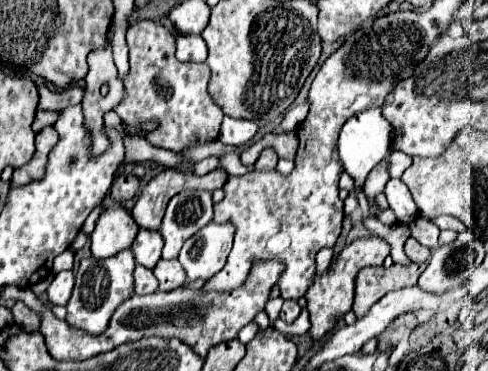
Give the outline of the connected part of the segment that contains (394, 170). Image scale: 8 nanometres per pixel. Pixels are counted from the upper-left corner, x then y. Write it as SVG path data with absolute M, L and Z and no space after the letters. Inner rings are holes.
M393 152L391 154L391 164L389 164L389 174L391 178L399 178L399 174L411 164L411 156L405 156L403 152Z

